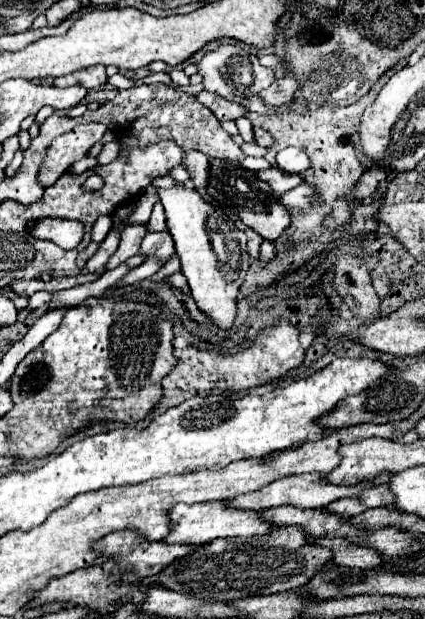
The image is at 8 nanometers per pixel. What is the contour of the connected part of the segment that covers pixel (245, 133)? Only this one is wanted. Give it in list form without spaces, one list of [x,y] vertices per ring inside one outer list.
[[[239,117],[235,119],[235,125],[239,129],[239,135],[245,139],[245,141],[253,141],[253,125],[247,117]]]

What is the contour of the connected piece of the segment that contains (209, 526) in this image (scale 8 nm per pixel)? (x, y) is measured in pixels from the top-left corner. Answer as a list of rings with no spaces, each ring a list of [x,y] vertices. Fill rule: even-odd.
[[[213,501],[213,503],[197,503],[197,505],[175,505],[169,509],[169,525],[171,531],[163,543],[179,543],[179,545],[203,545],[211,543],[219,537],[253,537],[253,535],[265,535],[273,527],[259,519],[257,511],[239,511],[239,509],[227,509],[225,501]]]

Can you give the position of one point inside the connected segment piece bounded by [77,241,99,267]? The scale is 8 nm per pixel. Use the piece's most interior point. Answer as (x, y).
(91, 249)

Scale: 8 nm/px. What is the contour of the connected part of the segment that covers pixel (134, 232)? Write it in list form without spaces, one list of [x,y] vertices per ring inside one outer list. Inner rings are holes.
[[[127,225],[123,235],[121,235],[121,245],[117,249],[117,253],[109,259],[107,269],[115,269],[117,265],[121,265],[125,259],[129,259],[138,254],[141,242],[147,233],[146,225]]]

